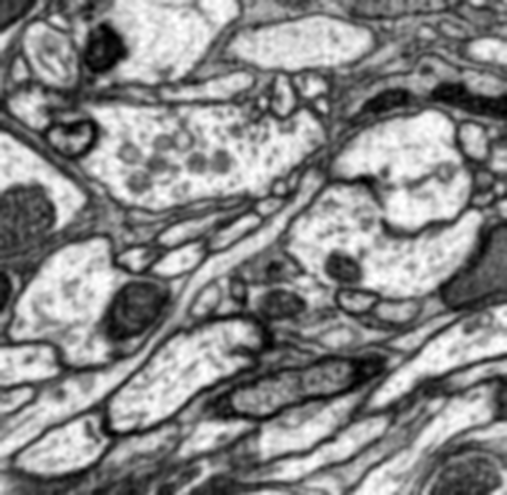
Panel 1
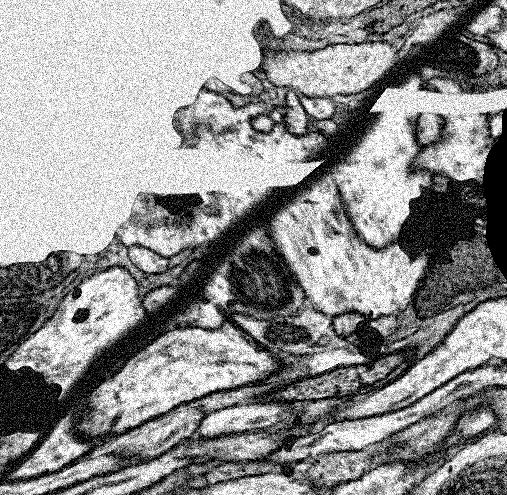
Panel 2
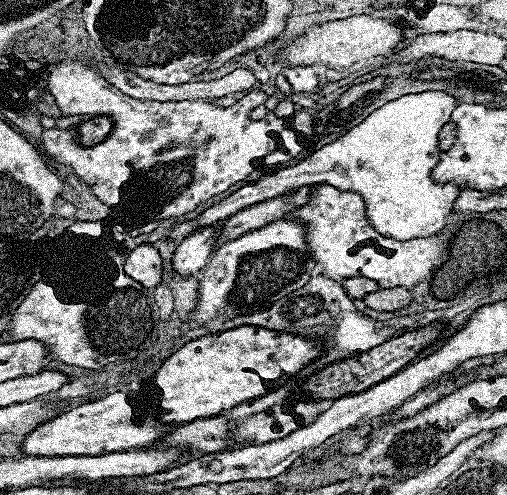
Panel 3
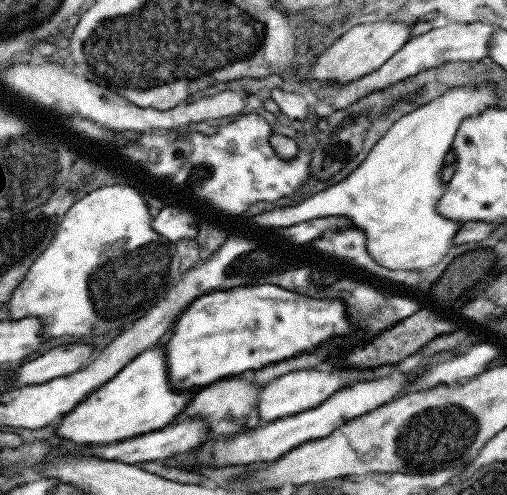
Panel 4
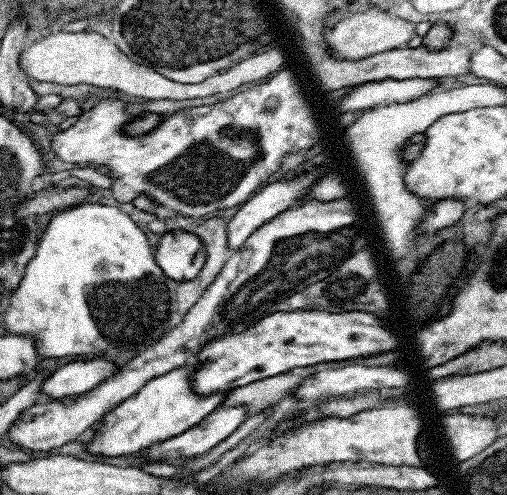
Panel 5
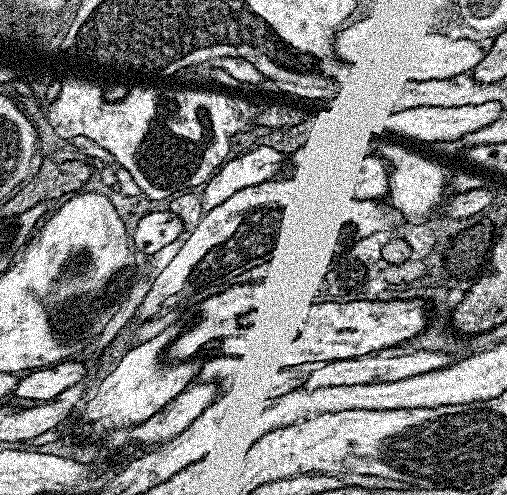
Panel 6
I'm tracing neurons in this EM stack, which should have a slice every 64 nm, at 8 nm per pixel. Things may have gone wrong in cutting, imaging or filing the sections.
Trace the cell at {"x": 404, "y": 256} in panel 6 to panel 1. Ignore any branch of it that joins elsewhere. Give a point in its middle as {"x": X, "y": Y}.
{"x": 356, "y": 303}

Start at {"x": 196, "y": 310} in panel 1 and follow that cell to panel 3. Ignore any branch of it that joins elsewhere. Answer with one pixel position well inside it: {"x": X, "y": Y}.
{"x": 186, "y": 293}

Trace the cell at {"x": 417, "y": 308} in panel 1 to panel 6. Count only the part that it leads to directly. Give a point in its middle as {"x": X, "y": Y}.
{"x": 415, "y": 268}

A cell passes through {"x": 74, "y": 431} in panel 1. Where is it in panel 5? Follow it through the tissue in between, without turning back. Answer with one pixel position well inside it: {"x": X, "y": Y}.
{"x": 167, "y": 407}

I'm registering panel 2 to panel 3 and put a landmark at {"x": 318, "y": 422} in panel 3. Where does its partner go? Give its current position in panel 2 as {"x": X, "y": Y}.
{"x": 320, "y": 414}

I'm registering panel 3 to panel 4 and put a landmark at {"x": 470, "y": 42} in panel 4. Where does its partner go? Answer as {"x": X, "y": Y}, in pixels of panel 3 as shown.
{"x": 473, "y": 50}

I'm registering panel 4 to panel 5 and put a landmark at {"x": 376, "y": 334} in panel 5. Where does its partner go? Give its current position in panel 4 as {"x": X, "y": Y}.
{"x": 352, "y": 320}

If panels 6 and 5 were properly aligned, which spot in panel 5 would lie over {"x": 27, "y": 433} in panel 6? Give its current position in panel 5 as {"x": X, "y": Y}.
{"x": 61, "y": 435}

